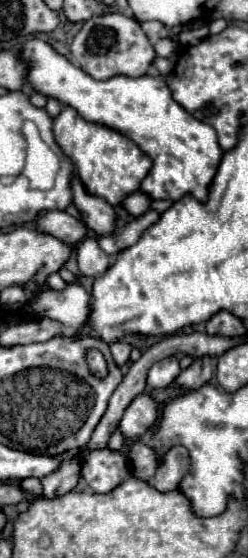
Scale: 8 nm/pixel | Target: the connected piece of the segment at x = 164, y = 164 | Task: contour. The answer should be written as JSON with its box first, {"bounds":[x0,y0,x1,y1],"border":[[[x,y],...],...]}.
{"bounds":[20,38,224,202],"border":[[[32,38],[30,42],[26,42],[24,50],[20,54],[32,66],[26,82],[30,82],[40,94],[52,96],[52,98],[60,100],[62,104],[70,104],[88,122],[98,122],[98,124],[104,124],[112,130],[118,130],[120,134],[134,140],[152,158],[152,162],[154,162],[152,170],[148,172],[148,176],[142,180],[142,186],[140,186],[142,194],[146,194],[152,200],[172,200],[172,202],[176,202],[178,198],[182,198],[186,194],[192,194],[198,202],[206,202],[208,192],[210,192],[210,182],[220,166],[224,152],[218,144],[216,130],[212,126],[196,120],[192,114],[188,114],[180,104],[176,104],[172,100],[172,94],[168,90],[164,76],[158,76],[158,78],[152,78],[152,76],[140,76],[140,78],[114,76],[110,80],[94,80],[86,72],[76,68],[70,60],[56,54],[54,48],[46,42],[42,42],[40,38]]]}

